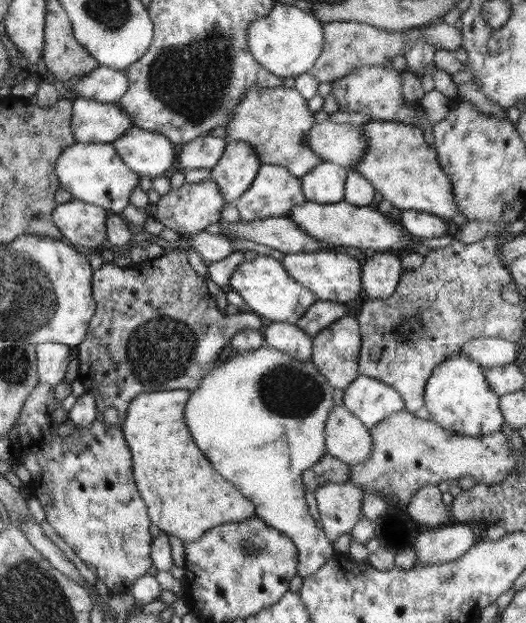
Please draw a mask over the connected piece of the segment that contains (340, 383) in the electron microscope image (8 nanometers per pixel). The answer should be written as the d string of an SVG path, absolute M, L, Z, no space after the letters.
M346 314L321 330L312 340L311 360L316 368L325 376L332 388L343 391L348 388L358 376L358 362L361 350L362 337L360 336L359 322L355 316Z

